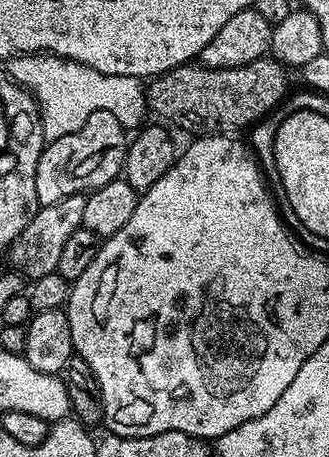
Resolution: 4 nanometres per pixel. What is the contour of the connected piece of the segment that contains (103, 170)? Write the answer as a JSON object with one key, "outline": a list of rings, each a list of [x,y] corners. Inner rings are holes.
{"outline":[[[92,112],[76,132],[68,132],[55,142],[46,142],[41,154],[37,155],[36,196],[38,206],[56,204],[66,196],[87,195],[98,190],[123,173],[126,164],[128,130],[112,116],[112,112]]]}

